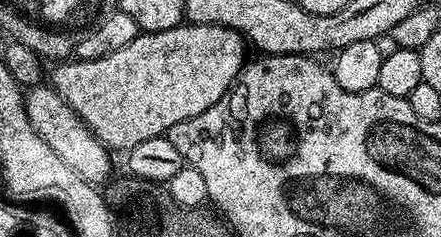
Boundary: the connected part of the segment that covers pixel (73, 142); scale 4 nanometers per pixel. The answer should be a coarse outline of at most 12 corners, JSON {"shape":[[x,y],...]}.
{"shape":[[49,84],[27,88],[36,135],[95,187],[111,150]]}

